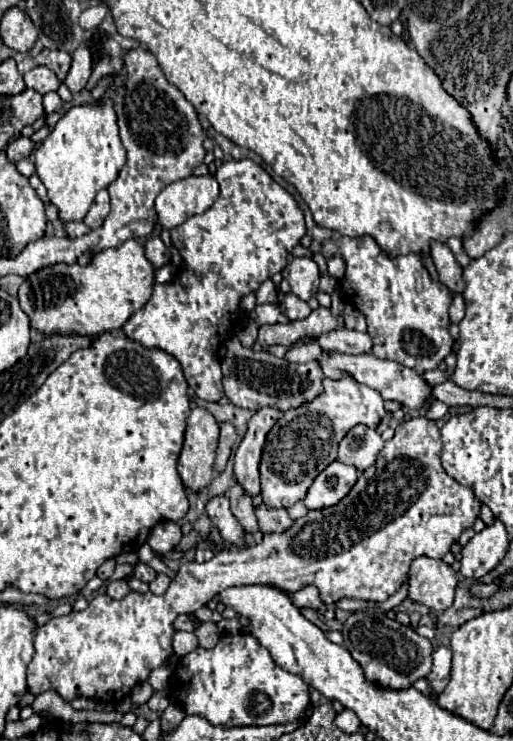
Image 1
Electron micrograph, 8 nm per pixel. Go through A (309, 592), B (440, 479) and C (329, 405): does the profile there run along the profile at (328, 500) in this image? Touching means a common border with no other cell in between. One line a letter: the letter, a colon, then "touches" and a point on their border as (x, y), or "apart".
A: apart
B: touches (341, 499)
C: touches (317, 476)

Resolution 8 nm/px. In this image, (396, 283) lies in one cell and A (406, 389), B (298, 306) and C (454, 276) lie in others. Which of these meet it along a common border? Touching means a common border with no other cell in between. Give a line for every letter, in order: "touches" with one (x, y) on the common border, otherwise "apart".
A: touches (396, 362)
B: apart
C: touches (446, 287)

